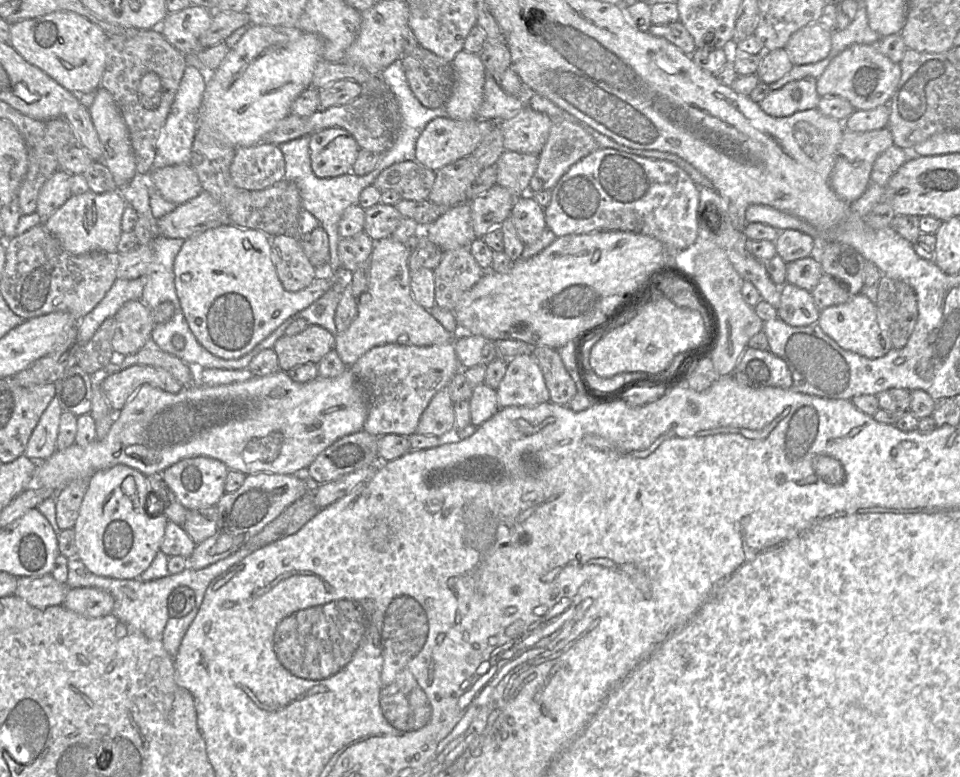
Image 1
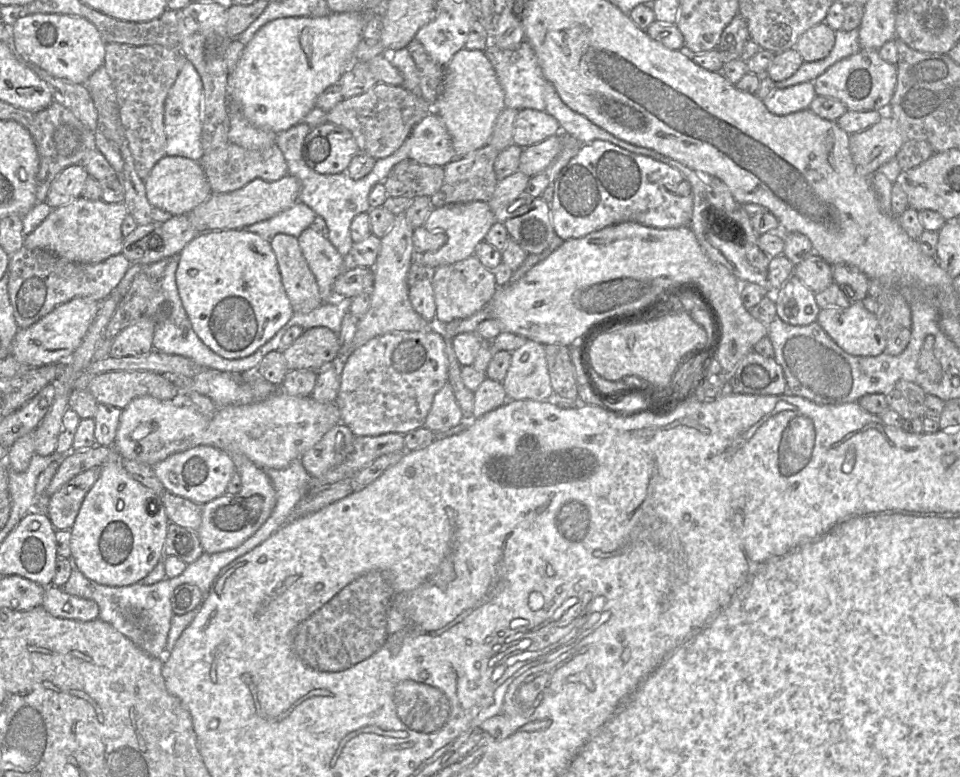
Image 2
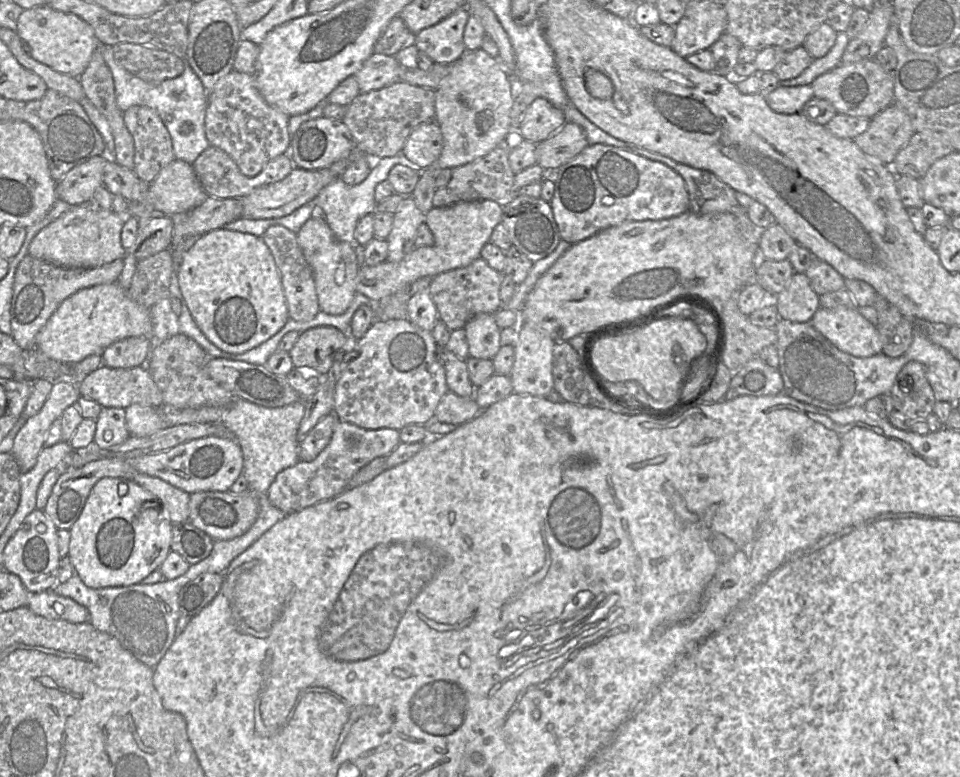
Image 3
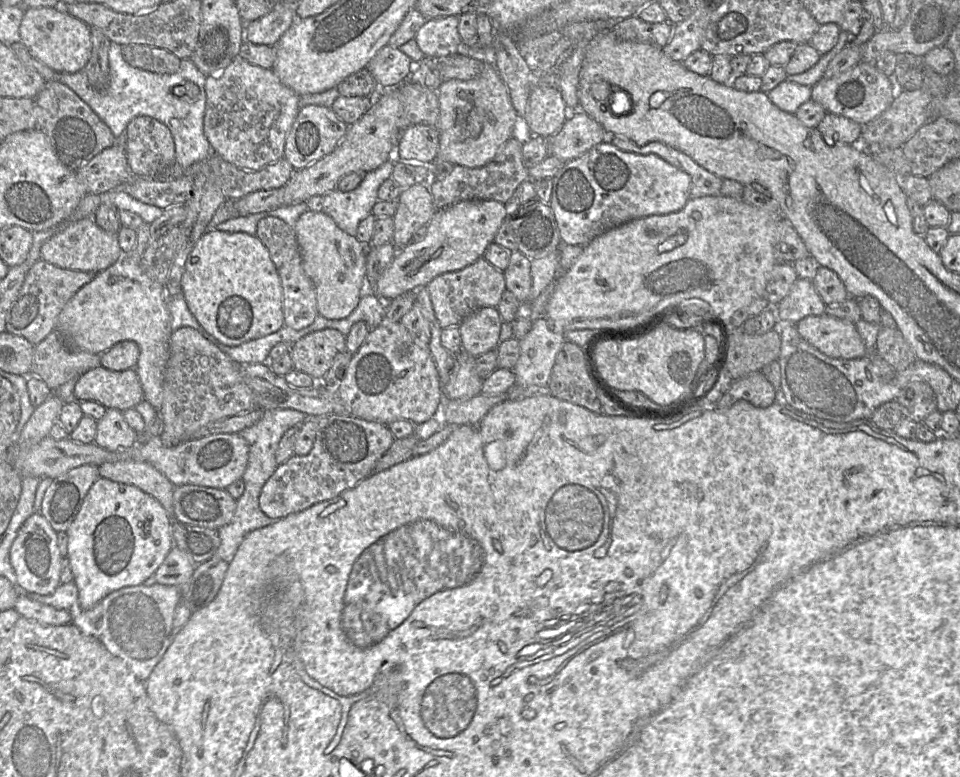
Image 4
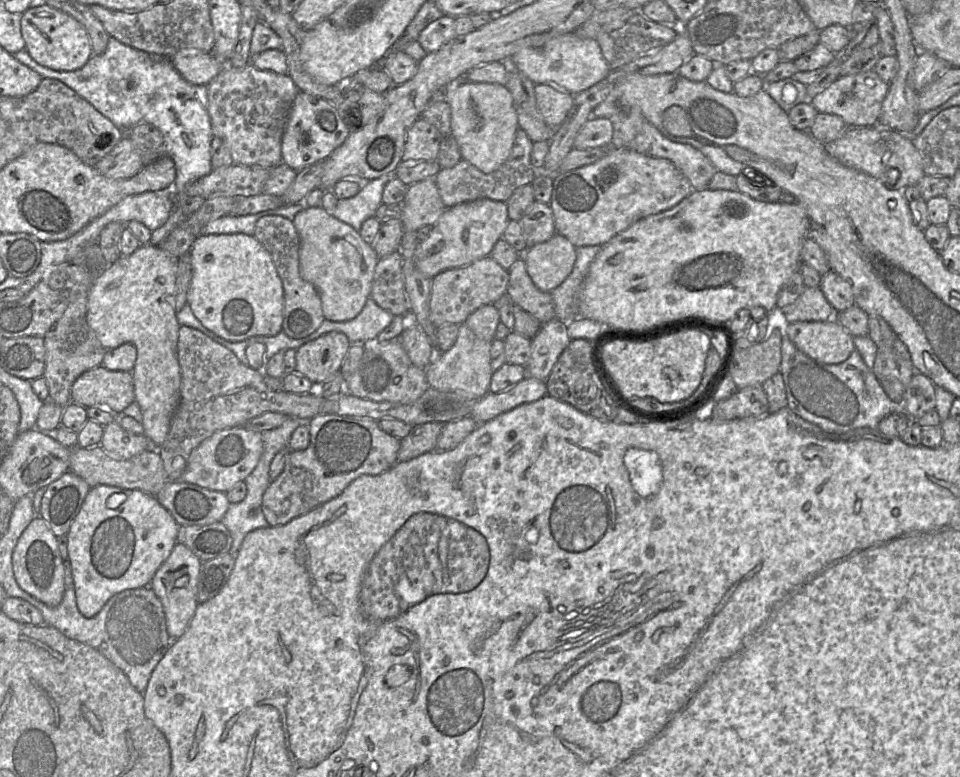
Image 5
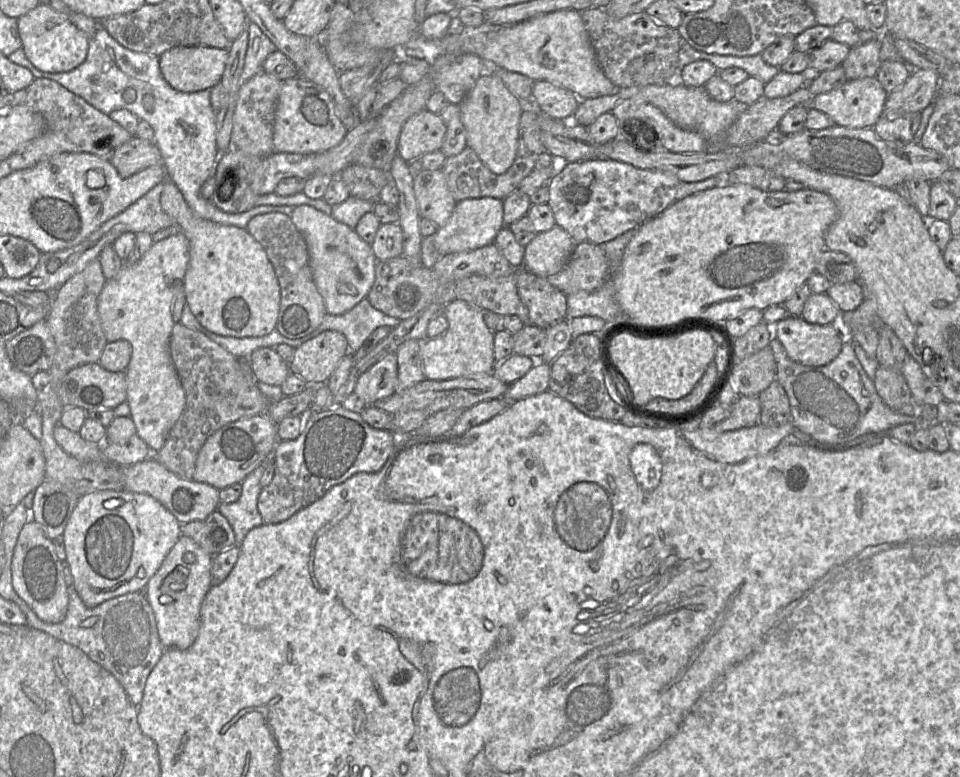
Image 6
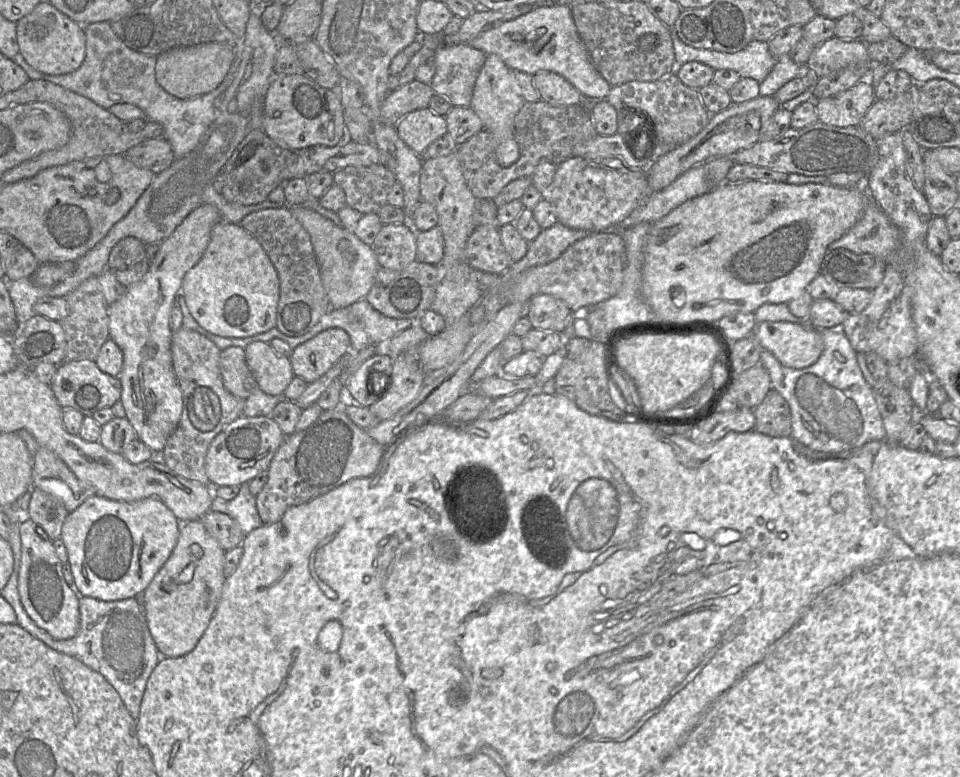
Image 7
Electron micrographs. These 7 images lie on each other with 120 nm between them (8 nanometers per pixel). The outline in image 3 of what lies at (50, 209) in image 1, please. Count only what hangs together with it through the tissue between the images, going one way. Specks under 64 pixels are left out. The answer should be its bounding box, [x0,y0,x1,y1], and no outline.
[57,154,109,205]

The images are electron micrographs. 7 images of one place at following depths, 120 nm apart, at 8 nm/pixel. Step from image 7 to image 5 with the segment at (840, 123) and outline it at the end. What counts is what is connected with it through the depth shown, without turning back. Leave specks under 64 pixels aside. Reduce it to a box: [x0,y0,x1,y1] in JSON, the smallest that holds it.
[808,70,889,127]

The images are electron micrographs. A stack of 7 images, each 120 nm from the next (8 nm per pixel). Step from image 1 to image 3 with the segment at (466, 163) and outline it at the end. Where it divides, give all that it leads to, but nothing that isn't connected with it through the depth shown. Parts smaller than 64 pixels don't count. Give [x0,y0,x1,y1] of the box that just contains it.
[433,130,518,208]

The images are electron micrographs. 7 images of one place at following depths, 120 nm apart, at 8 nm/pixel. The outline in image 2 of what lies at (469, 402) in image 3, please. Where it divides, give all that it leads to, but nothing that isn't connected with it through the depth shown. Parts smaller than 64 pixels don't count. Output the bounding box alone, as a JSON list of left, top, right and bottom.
[424,382,465,432]

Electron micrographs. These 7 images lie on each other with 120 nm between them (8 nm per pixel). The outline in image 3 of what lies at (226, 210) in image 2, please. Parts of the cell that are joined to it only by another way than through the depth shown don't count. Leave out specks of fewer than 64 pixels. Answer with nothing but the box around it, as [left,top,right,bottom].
[242,147,360,219]

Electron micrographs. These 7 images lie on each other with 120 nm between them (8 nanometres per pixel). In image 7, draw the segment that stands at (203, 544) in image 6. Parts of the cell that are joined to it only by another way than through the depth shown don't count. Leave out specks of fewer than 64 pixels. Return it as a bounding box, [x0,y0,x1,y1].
[199,510,245,551]

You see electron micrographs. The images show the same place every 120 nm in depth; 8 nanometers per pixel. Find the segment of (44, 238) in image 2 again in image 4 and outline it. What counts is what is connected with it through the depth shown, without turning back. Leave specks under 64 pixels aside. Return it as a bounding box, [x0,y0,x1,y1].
[40,216,124,274]

